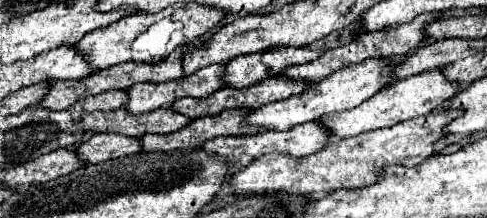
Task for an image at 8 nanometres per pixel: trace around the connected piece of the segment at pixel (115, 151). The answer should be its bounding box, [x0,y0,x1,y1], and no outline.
[78,133,142,163]

